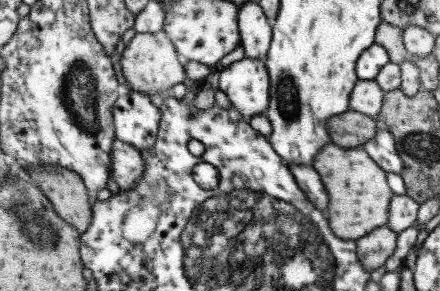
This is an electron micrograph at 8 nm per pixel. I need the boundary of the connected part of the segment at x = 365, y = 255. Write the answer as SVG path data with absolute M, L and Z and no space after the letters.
M379 226L355 240L356 256L368 272L382 266L392 254L396 236L387 226Z

